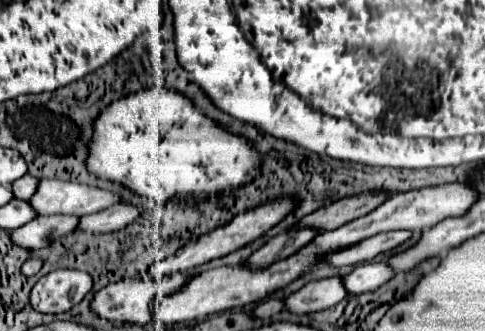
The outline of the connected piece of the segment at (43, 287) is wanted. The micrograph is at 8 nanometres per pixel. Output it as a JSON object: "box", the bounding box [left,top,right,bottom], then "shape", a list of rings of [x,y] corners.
{"box":[30,270,92,314],"shape":[[[54,270],[42,276],[32,292],[30,304],[42,314],[60,314],[78,304],[92,288],[92,278],[80,270]]]}

